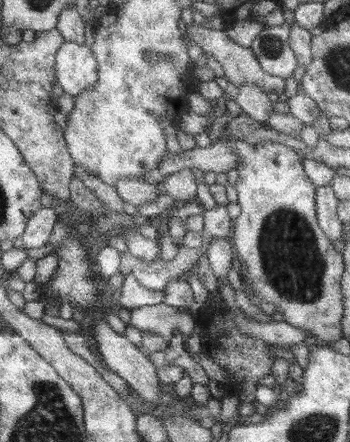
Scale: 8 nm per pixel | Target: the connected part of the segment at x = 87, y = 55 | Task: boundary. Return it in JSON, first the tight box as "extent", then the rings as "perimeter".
{"extent":[55,41,98,97],"perimeter":[[[64,41],[55,54],[55,69],[58,84],[74,97],[93,91],[98,80],[97,60],[85,44]]]}

